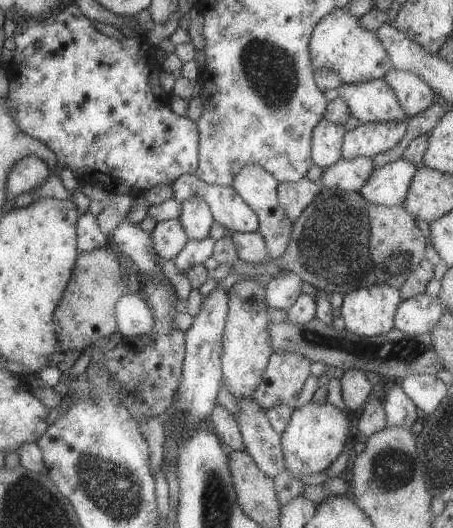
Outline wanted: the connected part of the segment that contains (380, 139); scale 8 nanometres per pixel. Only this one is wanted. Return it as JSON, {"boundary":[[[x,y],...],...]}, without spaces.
{"boundary":[[[407,121],[401,122],[364,122],[358,124],[355,128],[345,131],[343,140],[341,141],[341,157],[352,159],[355,157],[364,156],[371,158],[377,153],[386,151],[394,147],[399,139],[405,134]]]}

